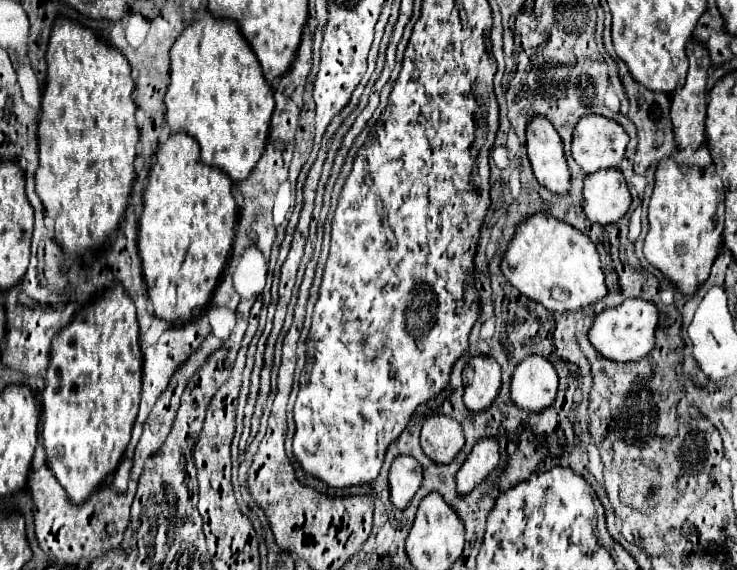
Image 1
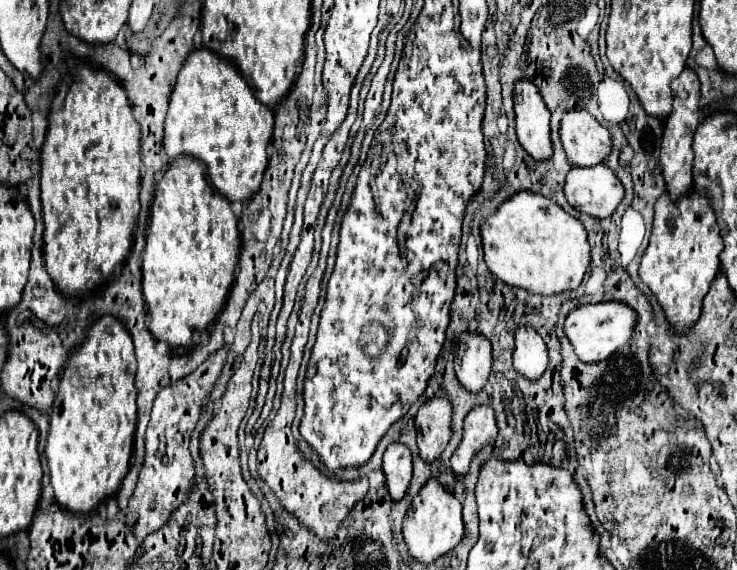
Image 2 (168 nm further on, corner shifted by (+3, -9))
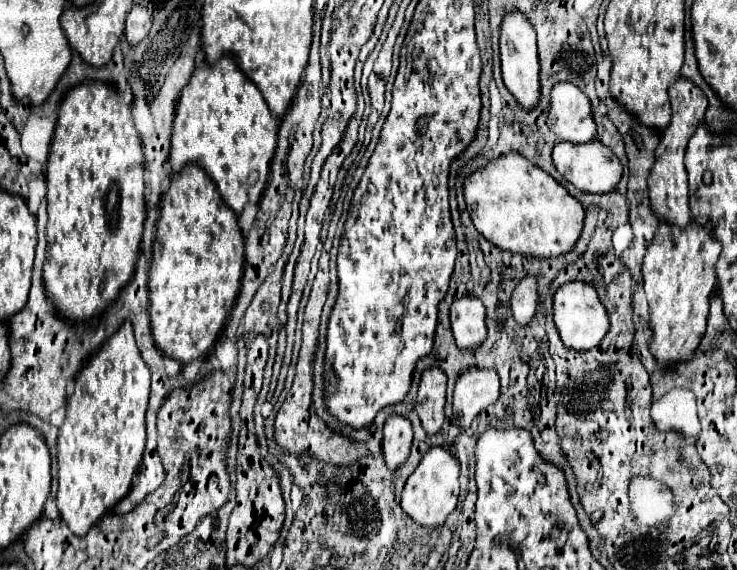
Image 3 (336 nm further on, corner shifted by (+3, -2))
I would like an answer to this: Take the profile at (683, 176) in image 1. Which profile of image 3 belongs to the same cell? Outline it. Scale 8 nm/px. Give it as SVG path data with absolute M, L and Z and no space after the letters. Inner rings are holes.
M695 219L689 227L669 227L661 223L643 259L643 287L651 309L651 353L653 357L669 367L677 361L691 359L701 337L705 335L709 297L717 289L715 265L719 259L721 243L713 239L709 223L699 225Z

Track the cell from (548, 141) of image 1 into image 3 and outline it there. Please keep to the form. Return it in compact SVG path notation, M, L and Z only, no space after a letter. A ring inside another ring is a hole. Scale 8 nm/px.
M509 11L503 25L501 25L501 69L505 87L517 99L517 103L525 111L537 109L541 97L541 81L539 81L539 59L537 59L537 45L535 45L535 31L529 21L519 11Z

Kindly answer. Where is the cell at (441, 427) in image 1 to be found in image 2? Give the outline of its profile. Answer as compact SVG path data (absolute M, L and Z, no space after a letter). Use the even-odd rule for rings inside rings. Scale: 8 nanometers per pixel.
M445 398L427 400L415 416L415 426L421 458L437 460L451 436L451 402Z

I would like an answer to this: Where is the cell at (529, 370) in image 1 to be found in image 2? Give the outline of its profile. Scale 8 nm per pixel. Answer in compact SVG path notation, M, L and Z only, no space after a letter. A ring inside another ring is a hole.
M523 324L515 332L515 352L513 352L513 366L519 374L527 380L539 378L549 364L547 346L537 330L529 324Z

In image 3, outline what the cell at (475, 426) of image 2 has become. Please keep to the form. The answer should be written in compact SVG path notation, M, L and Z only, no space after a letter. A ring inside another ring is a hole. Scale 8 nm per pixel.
M469 369L465 371L453 395L453 415L459 419L461 429L467 429L471 421L499 399L499 377L493 369Z

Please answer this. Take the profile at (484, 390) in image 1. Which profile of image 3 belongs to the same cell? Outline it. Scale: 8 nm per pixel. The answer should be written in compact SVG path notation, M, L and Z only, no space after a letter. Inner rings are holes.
M463 297L451 305L451 329L457 347L463 351L475 351L487 339L485 307L477 297Z

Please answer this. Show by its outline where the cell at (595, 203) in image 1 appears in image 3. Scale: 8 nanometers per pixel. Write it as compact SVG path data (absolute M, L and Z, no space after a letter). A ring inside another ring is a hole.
M597 139L583 143L583 145L575 145L569 141L557 143L553 149L553 163L555 163L557 171L573 187L577 187L579 191L585 191L585 193L593 193L593 195L605 195L605 193L613 191L619 185L621 173L623 173L621 161L615 157L615 153Z

